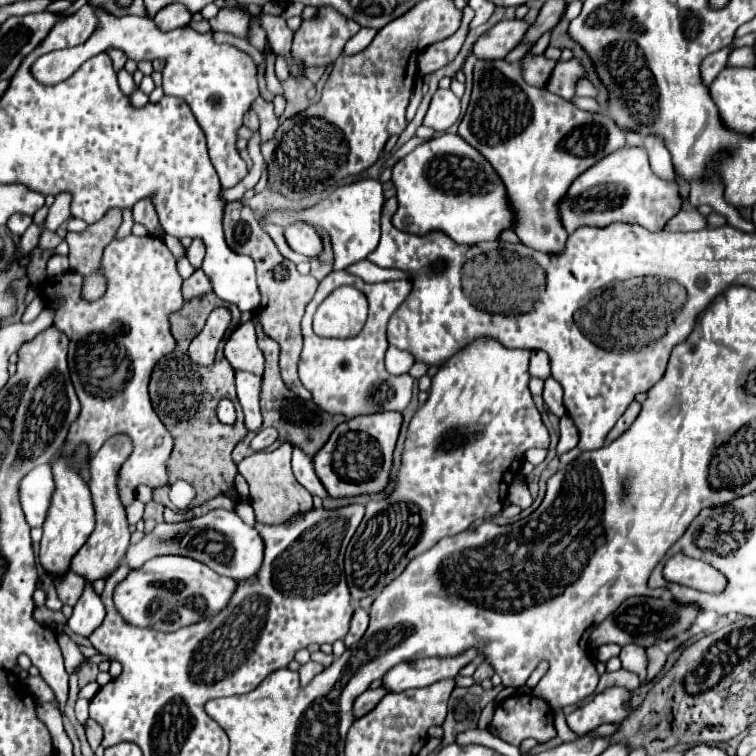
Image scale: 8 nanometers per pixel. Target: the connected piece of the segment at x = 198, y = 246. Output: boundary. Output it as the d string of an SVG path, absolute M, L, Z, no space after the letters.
M193 239L191 247L187 249L187 259L189 259L189 263L191 263L195 269L199 269L203 257L205 257L205 245L203 245L203 241L201 241L201 239Z

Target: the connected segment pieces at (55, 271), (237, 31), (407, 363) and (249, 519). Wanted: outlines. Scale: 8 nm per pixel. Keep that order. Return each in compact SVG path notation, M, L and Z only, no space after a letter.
M53 255L47 263L47 273L49 275L63 275L67 273L67 257L63 255Z
M221 9L213 19L209 19L209 25L213 31L225 31L231 33L235 37L241 37L245 41L249 41L249 23L247 17L241 11L229 11L229 9Z
M389 347L387 355L385 355L385 367L389 373L393 375L401 375L407 373L411 369L411 365L415 363L415 357L411 353L399 351L397 347Z
M241 501L239 505L237 505L237 509L235 509L235 513L247 523L247 525L255 525L257 523L257 519L255 519L255 513L253 513L253 509L249 507L249 503L247 501Z

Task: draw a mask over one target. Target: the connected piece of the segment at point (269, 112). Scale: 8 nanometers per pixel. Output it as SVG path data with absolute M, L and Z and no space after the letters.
M261 95L253 101L251 109L259 115L259 121L261 121L261 141L267 141L273 137L277 125L279 125L279 119L275 115L275 109L273 109L273 103L265 101Z

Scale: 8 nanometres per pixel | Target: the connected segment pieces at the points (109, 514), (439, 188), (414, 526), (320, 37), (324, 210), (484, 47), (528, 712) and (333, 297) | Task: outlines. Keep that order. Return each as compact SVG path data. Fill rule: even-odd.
M119 433L117 437L109 437L103 447L93 455L91 459L91 469L89 469L89 489L93 493L93 503L95 503L95 517L97 525L87 543L75 553L71 561L71 569L89 579L97 581L101 577L109 577L121 563L123 555L127 553L131 531L125 515L125 507L119 499L119 489L117 489L117 473L121 471L121 465L129 459L129 453L133 449L133 443L129 441L129 435Z
M443 133L415 147L393 167L393 183L399 199L393 225L405 233L425 235L439 229L455 243L477 245L497 241L501 231L513 229L515 225L515 213L501 177L497 177L493 165L459 135Z
M479 337L479 339L473 339L469 341L469 345L465 345L461 351L457 351L453 357L449 357L439 369L437 373L433 375L433 383L431 383L431 389L429 389L429 399L425 405L421 405L415 413L415 417L411 419L411 425L409 425L409 431L407 431L407 441L405 441L405 453L403 453L403 465L401 465L401 471L397 475L397 485L395 485L395 491L385 499L385 501L369 501L367 503L367 511L365 511L365 517L357 529L357 533L353 535L353 541L349 543L349 549L345 553L345 573L347 573L347 585L349 585L349 591L351 591L351 599L355 603L359 603L359 599L363 597L377 597L395 577L399 577L403 573L403 569L407 567L407 563L425 553L427 549L431 549L439 539L443 537L449 537L449 535L457 535L461 531L465 531L475 519L487 519L487 517L493 517L497 515L501 509L503 509L503 503L507 499L507 489L509 489L509 483L513 481L513 477L519 473L521 469L521 463L523 463L523 455L527 449L531 447L545 447L549 445L549 433L547 433L547 427L543 425L541 421L541 415L531 399L531 391L529 391L529 351L527 349L509 349L505 347L503 343L499 343L497 339L491 339L491 337Z
M319 7L317 15L313 19L309 19L309 21L303 21L301 27L299 27L299 31L295 33L291 55L293 55L293 59L297 63L301 63L305 67L327 67L329 63L333 63L343 53L345 43L359 29L361 29L361 25L357 25L355 21L349 21L349 19L341 17L335 9Z
M363 179L345 187L339 187L335 193L331 193L327 199L317 203L313 209L301 211L301 213L291 213L291 211L273 211L265 221L277 223L277 225L291 225L293 221L307 221L311 225L321 225L329 231L331 243L333 243L333 253L335 253L335 269L345 269L351 263L357 263L365 259L379 243L381 235L381 211L385 205L383 189L381 183L375 179Z
M519 19L499 21L477 39L477 43L473 45L473 55L477 59L503 59L513 47L519 45L527 27L529 25Z
M515 693L497 703L489 731L511 745L519 745L527 737L549 741L557 735L551 707L531 693Z
M341 285L317 307L313 331L321 337L353 337L365 319L367 297L353 285Z

